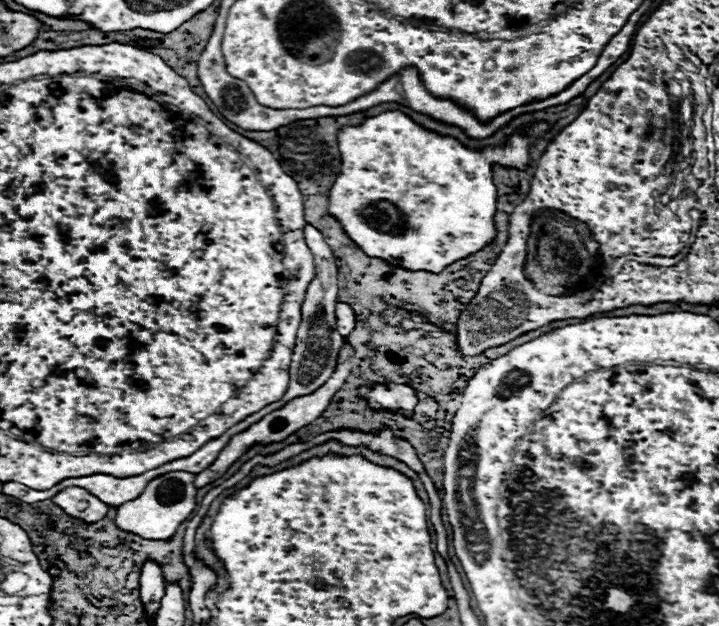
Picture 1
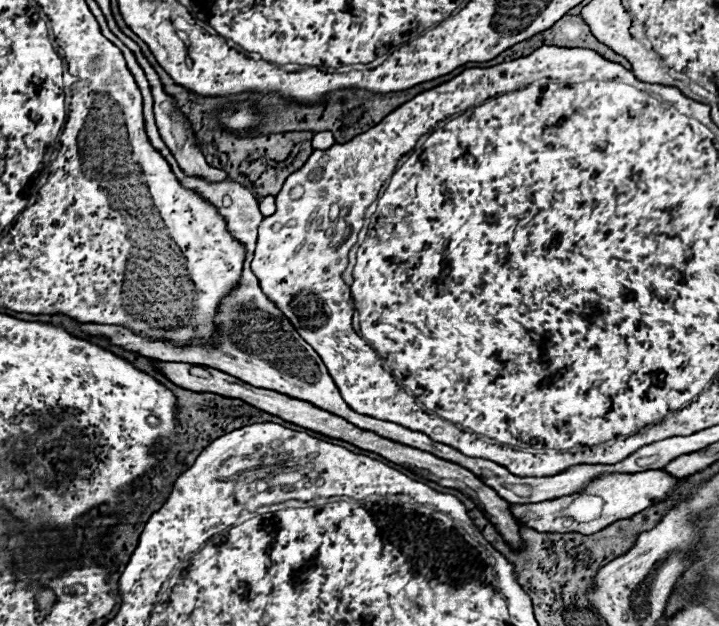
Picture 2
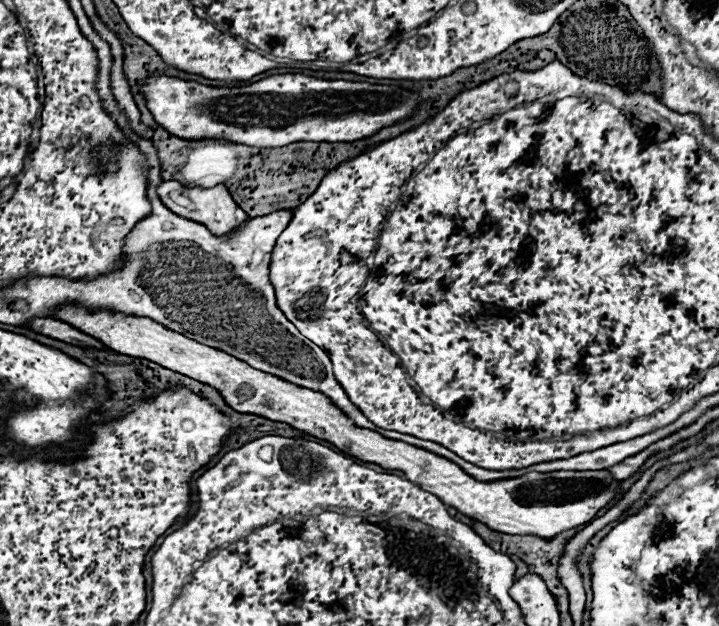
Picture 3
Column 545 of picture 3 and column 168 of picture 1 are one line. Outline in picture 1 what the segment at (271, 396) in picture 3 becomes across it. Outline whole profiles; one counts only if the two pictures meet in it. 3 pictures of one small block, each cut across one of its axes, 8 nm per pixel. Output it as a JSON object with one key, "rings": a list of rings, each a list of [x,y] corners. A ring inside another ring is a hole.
{"rings":[[[168,472],[164,476],[158,476],[144,488],[142,496],[118,506],[116,526],[126,532],[138,534],[146,540],[168,540],[170,536],[174,536],[178,526],[194,512],[196,492],[198,488],[194,486],[192,472]]]}

